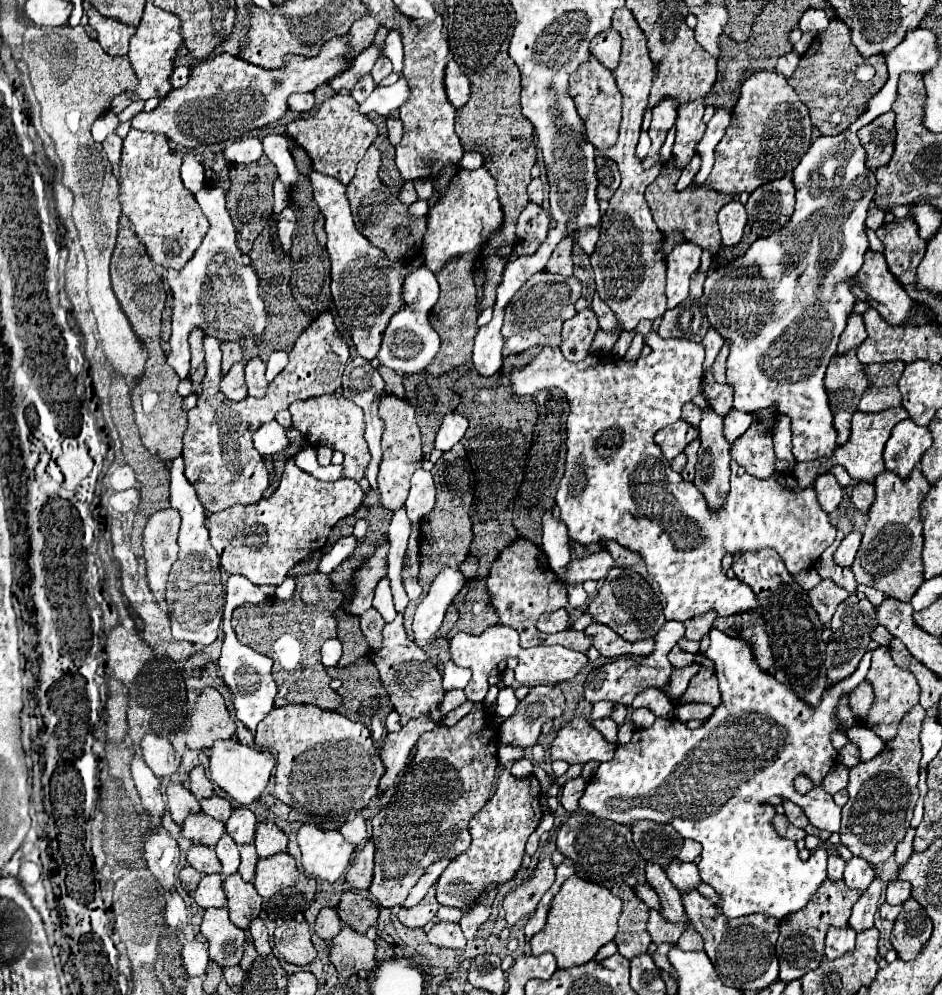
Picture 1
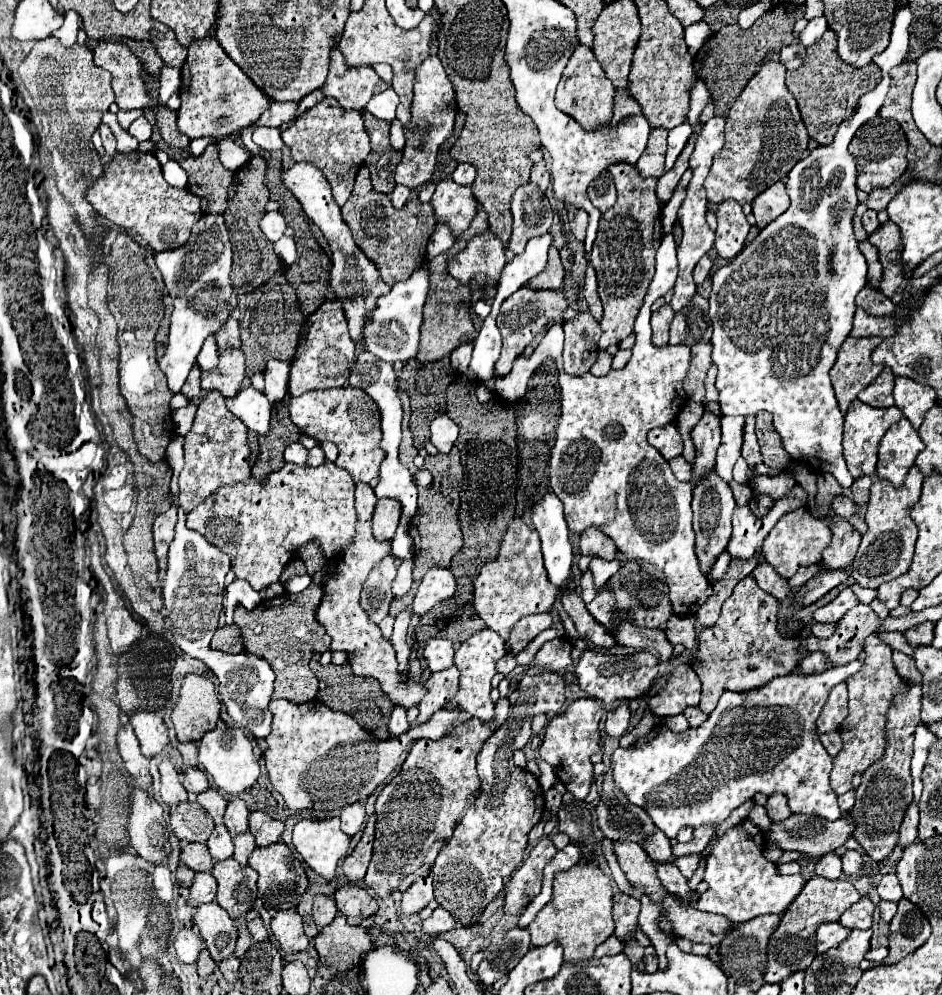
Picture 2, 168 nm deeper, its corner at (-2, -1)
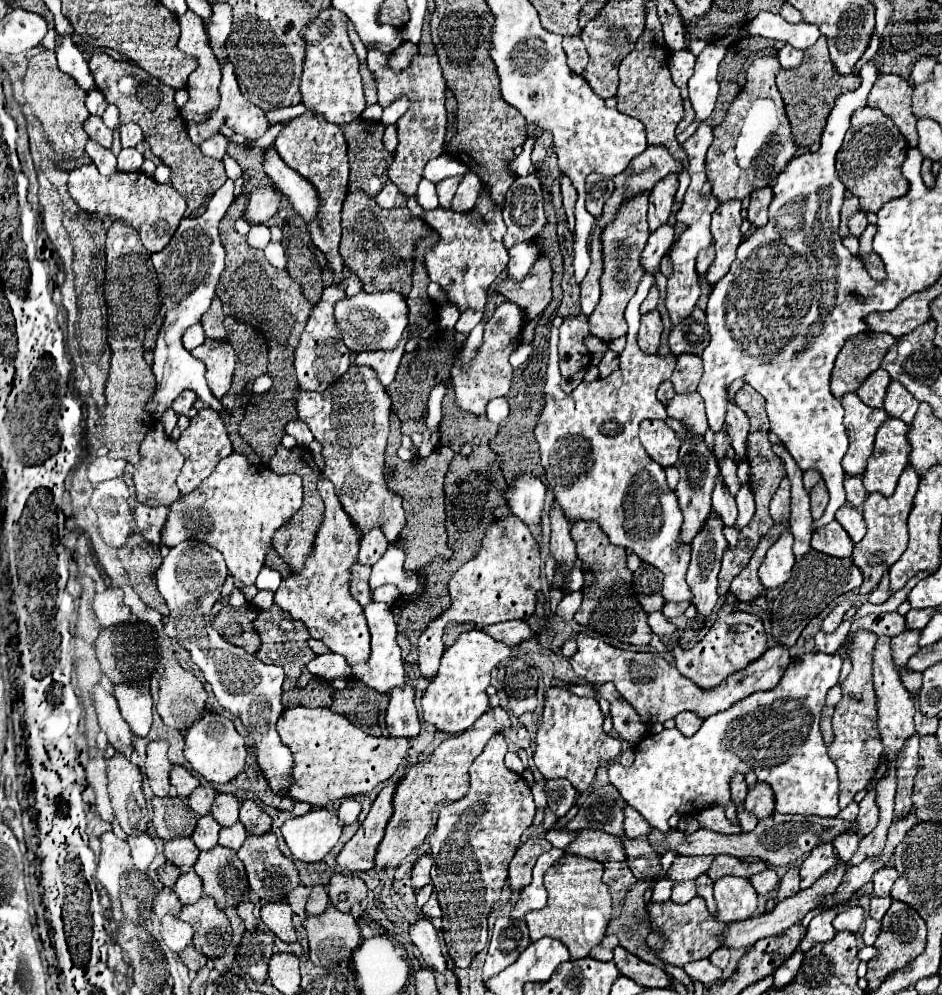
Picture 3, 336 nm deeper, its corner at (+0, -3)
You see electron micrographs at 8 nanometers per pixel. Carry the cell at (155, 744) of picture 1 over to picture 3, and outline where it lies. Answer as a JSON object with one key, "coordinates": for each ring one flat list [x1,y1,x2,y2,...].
{"coordinates":[[116,686,114,694,130,730,136,736,146,738,154,724,154,702,148,690,122,690,122,686]]}

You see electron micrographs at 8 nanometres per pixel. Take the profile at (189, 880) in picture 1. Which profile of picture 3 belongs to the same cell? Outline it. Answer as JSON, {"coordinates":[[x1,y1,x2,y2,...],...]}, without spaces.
{"coordinates":[[166,864,158,870,158,876,160,876,160,882,166,886,166,888,174,888,176,880,180,878,182,870,178,866,172,866,172,864]]}

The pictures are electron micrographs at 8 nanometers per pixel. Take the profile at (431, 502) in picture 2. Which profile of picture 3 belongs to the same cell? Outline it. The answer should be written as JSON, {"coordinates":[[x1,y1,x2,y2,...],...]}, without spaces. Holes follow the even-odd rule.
{"coordinates":[[392,410,390,418,390,438,388,438,388,450,385,453,384,477,390,490,401,496,406,510,406,526,396,540,398,546,406,550,406,570,420,570,428,562,432,562,436,556,450,558,454,552,448,546,448,534,446,534,446,508,444,508,444,478,448,472,448,466,452,462,454,452,448,446,436,448,430,456,414,456,412,460,404,461,398,457,398,448,402,446,402,428,396,412],[388,466,396,466,396,476,388,478]]}

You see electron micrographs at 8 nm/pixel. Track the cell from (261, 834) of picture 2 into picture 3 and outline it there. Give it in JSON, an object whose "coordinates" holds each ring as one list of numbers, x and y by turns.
{"coordinates":[[244,800,240,806,240,822,246,826,246,830,252,836,266,834,272,828,272,818,262,812,252,800]]}

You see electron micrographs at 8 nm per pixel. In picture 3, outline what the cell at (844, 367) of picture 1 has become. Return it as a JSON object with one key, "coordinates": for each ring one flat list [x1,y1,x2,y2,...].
{"coordinates":[[856,334,842,346,836,366,832,370,830,392,834,398,842,400,844,394,856,392,860,384,880,368,884,354,896,342,890,334]]}

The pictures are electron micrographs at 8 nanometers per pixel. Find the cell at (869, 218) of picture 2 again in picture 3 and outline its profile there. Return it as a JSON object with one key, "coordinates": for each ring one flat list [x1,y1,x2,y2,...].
{"coordinates":[[856,212,856,214,850,218,848,226,850,226,850,232,852,232,852,236,856,236,856,238,858,238,858,236,862,234,862,230,868,226,866,214,864,214,864,212]]}

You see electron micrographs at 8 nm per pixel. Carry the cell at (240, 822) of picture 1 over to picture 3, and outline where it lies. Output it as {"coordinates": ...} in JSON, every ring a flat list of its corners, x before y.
{"coordinates":[[218,794,216,796,216,802,212,804,212,814,220,826,236,824,238,812,240,812,240,804,232,794]]}

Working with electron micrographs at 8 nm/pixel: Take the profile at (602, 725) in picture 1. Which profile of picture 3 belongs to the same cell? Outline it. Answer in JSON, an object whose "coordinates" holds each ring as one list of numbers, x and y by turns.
{"coordinates":[[612,684,602,686,598,694,610,702,612,724,614,724,614,730,620,734,620,738,630,744,638,744,640,738,648,734,648,726,640,722,636,710,618,694,618,690]]}

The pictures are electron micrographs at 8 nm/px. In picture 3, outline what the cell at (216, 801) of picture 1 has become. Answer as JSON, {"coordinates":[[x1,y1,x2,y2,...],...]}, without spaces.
{"coordinates":[[198,786,190,798,188,798,188,804,190,808,198,814,198,816,204,816,204,814,210,814,212,812,212,802,216,798,216,790,212,786]]}

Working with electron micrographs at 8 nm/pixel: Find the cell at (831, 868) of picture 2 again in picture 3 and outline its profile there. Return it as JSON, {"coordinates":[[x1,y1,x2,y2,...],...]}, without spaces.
{"coordinates":[[832,844,828,846,818,846,816,850,812,850,812,854,802,862,800,866,800,888,810,888,822,874,830,872,836,868,838,858,834,856,834,848]]}

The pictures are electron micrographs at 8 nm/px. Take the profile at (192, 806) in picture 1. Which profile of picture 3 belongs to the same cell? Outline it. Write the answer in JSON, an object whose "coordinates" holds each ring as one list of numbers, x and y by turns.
{"coordinates":[[158,740,158,742,150,742,148,744,148,758,146,758,146,774,150,780,150,788,156,796,164,798,170,792,170,770,172,764,166,756,168,752,168,742,166,740]]}

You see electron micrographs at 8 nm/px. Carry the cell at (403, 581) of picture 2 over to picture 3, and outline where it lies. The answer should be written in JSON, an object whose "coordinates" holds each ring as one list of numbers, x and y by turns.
{"coordinates":[[384,584,384,586,380,586,380,588,374,590,374,600,376,600,376,602,394,604,398,598,400,598,400,592,398,592,398,588,392,586,392,584]]}

